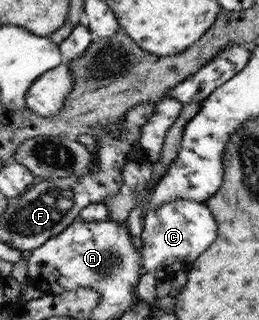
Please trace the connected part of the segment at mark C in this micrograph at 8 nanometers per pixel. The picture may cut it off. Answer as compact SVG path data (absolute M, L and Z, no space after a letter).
M183 198L149 210L141 220L144 224L141 234L142 266L159 281L172 280L179 271L189 269L195 259L211 246L211 242L215 242L218 234L217 221L206 204Z

